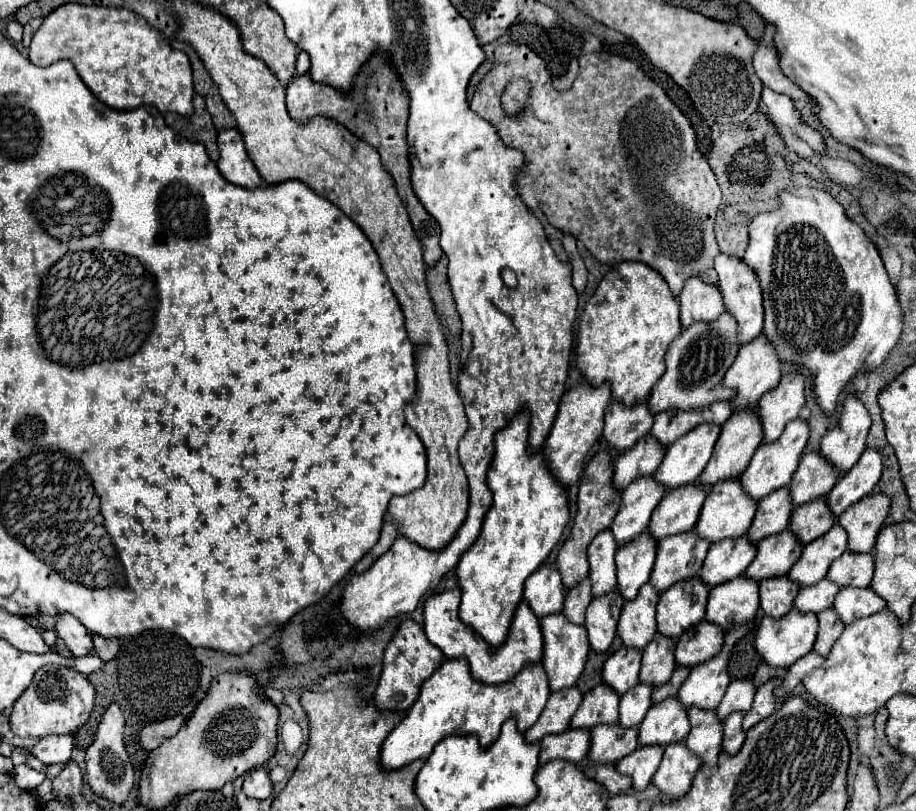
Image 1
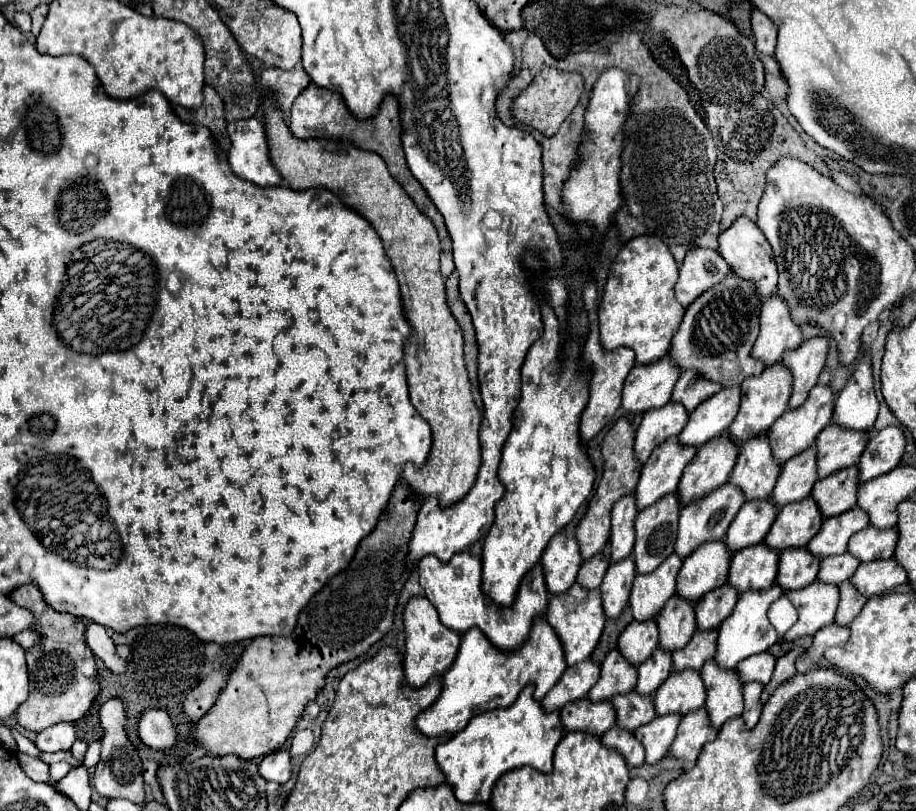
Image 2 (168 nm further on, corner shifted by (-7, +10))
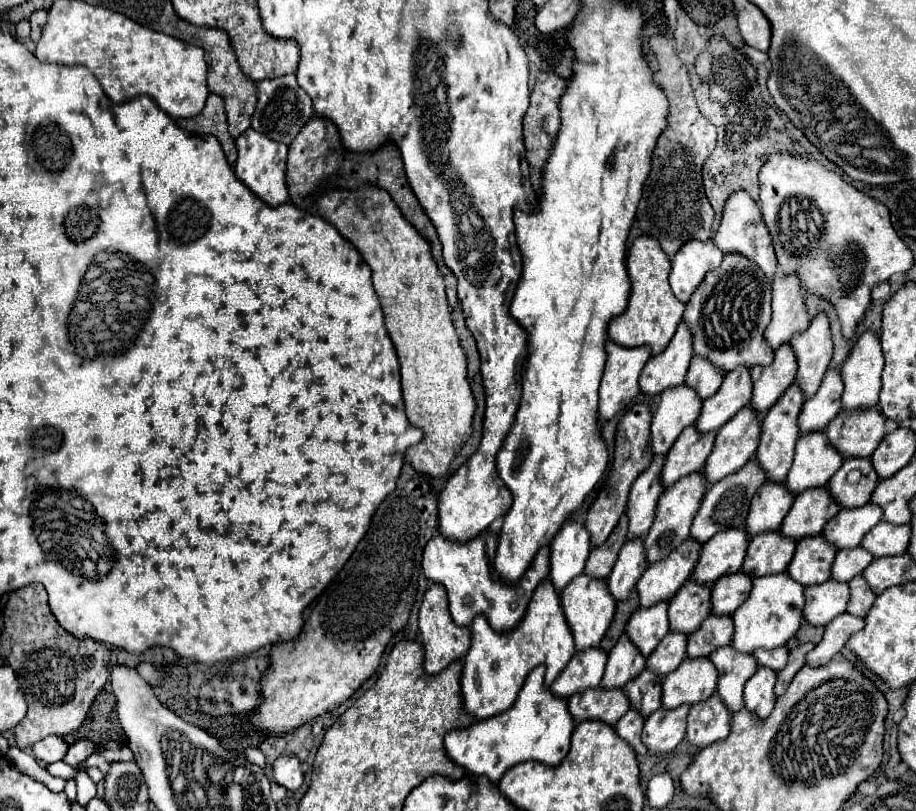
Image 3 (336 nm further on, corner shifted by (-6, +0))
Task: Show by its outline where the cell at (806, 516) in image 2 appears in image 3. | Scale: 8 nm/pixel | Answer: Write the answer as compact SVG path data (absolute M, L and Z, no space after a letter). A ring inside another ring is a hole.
M827 485L817 489L805 489L797 495L791 511L787 513L781 533L785 537L803 539L807 535L817 535L823 531L825 523L837 515L841 505L831 497Z

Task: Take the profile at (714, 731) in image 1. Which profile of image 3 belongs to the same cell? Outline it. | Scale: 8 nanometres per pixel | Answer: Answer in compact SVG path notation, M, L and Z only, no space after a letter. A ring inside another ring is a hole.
M723 645L715 649L709 659L719 671L717 693L725 701L731 713L743 707L743 687L745 681L757 671L757 661L751 653L739 653L733 645Z

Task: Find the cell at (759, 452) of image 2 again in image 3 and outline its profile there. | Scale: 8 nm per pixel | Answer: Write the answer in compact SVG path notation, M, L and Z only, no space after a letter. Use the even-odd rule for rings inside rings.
M793 381L793 385L789 385L789 389L781 395L781 399L773 405L773 409L769 409L769 413L763 417L763 433L761 433L761 443L759 443L755 457L759 465L763 467L763 471L767 473L767 479L771 481L785 481L787 477L787 471L793 461L793 449L799 439L797 417L801 413L803 403L805 403L803 391L799 389L799 383Z

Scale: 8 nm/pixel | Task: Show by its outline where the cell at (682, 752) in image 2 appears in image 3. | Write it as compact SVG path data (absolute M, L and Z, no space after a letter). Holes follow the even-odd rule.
M717 693L707 701L691 705L685 739L695 747L707 747L731 733L731 711Z

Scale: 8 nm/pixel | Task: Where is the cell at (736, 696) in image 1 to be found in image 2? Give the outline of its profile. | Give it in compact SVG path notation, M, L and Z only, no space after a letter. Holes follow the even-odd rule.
M764 651L764 653L758 653L758 655L746 657L742 663L738 663L736 673L738 673L738 679L740 679L742 685L746 685L750 681L766 685L772 677L774 665L776 665L776 659L768 651Z

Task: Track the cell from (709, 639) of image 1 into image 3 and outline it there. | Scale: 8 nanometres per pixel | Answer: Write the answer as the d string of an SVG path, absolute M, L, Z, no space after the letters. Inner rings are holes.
M743 571L723 575L713 583L713 609L711 613L715 615L731 615L735 609L747 599L749 591L753 587L753 577L745 575Z

